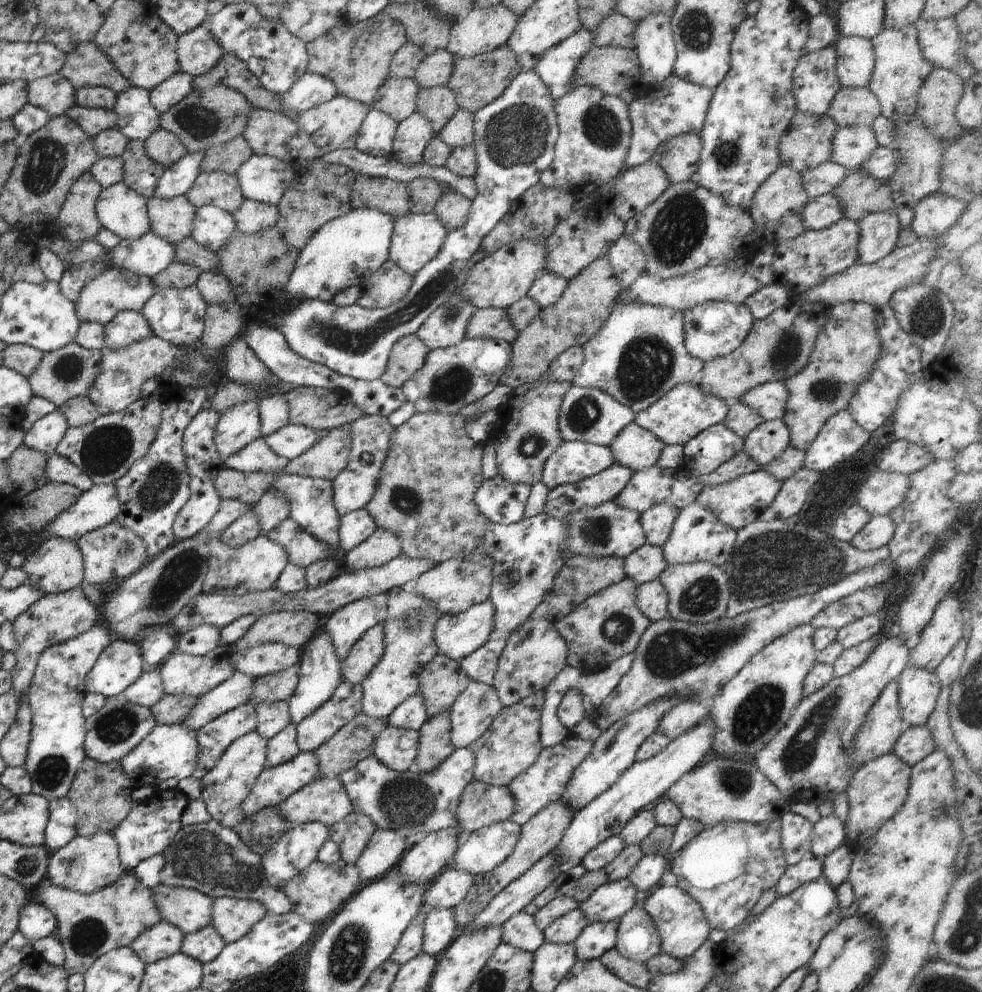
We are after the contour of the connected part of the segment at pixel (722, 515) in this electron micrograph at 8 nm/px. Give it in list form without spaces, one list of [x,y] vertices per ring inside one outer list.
[[[758,470],[732,482],[720,484],[720,486],[703,486],[700,494],[698,494],[698,502],[704,504],[706,508],[712,508],[712,512],[716,512],[716,518],[720,518],[722,524],[734,528],[734,531],[741,530],[744,526],[754,523],[756,520],[766,518],[766,510],[770,508],[772,502],[776,499],[778,492],[782,488],[783,481],[778,480],[776,476],[768,474],[766,470]]]

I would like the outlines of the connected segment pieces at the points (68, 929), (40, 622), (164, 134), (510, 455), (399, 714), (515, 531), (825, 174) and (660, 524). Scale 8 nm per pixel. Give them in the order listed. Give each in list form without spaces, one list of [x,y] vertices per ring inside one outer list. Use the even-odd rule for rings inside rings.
[[[125,872],[114,884],[92,894],[80,894],[58,888],[47,877],[40,882],[37,889],[36,902],[44,904],[56,918],[58,924],[56,934],[60,940],[60,944],[63,944],[65,955],[63,968],[69,976],[75,973],[84,975],[100,956],[104,956],[104,954],[118,948],[130,947],[130,944],[142,932],[146,932],[148,928],[152,928],[152,926],[156,926],[156,924],[162,922],[160,910],[156,908],[156,902],[152,898],[152,890],[143,886],[142,882],[133,873]]]
[[[79,587],[67,592],[48,594],[42,596],[38,602],[34,602],[26,612],[22,612],[12,621],[12,633],[17,642],[14,652],[16,666],[9,673],[12,676],[12,692],[19,697],[23,697],[28,692],[37,661],[44,650],[84,634],[92,626],[97,625],[99,620],[99,608],[92,605],[92,602],[86,598],[84,590]]]
[[[161,127],[148,136],[144,146],[147,156],[154,162],[162,164],[164,168],[170,168],[188,154],[182,142],[172,132]]]
[[[539,380],[534,386],[522,390],[522,396],[514,396],[508,406],[508,418],[498,434],[496,442],[497,464],[499,475],[510,483],[532,486],[541,481],[542,472],[546,460],[552,456],[556,448],[562,444],[558,418],[560,418],[560,406],[566,392],[570,390],[570,382],[547,382]],[[536,438],[537,447],[534,454],[526,456],[522,452],[525,441]]]
[[[420,694],[410,696],[404,700],[387,718],[389,725],[402,730],[420,731],[420,728],[429,720],[424,708],[424,700]]]
[[[546,512],[522,518],[510,525],[491,523],[486,528],[481,549],[494,562],[489,602],[494,609],[494,631],[514,631],[519,628],[535,608],[542,604],[544,594],[552,590],[554,578],[564,566],[564,546],[568,538],[568,528]]]
[[[827,161],[801,174],[804,189],[812,199],[834,192],[834,188],[838,188],[849,173],[850,171],[841,165]]]
[[[668,502],[652,506],[640,514],[640,522],[646,536],[647,544],[664,547],[674,522],[678,517],[679,509]]]

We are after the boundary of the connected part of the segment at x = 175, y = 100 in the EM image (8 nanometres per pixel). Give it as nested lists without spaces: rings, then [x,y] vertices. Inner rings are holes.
[[[180,72],[168,78],[153,90],[148,91],[150,104],[159,115],[166,114],[172,106],[179,104],[193,90],[193,77]]]

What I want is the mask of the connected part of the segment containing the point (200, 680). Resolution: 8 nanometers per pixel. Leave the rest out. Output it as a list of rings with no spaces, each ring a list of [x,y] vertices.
[[[232,645],[219,646],[202,656],[190,656],[175,651],[157,668],[165,695],[200,697],[208,694],[218,684],[222,684],[234,674],[235,670],[232,668],[232,662],[230,662],[232,653]]]

